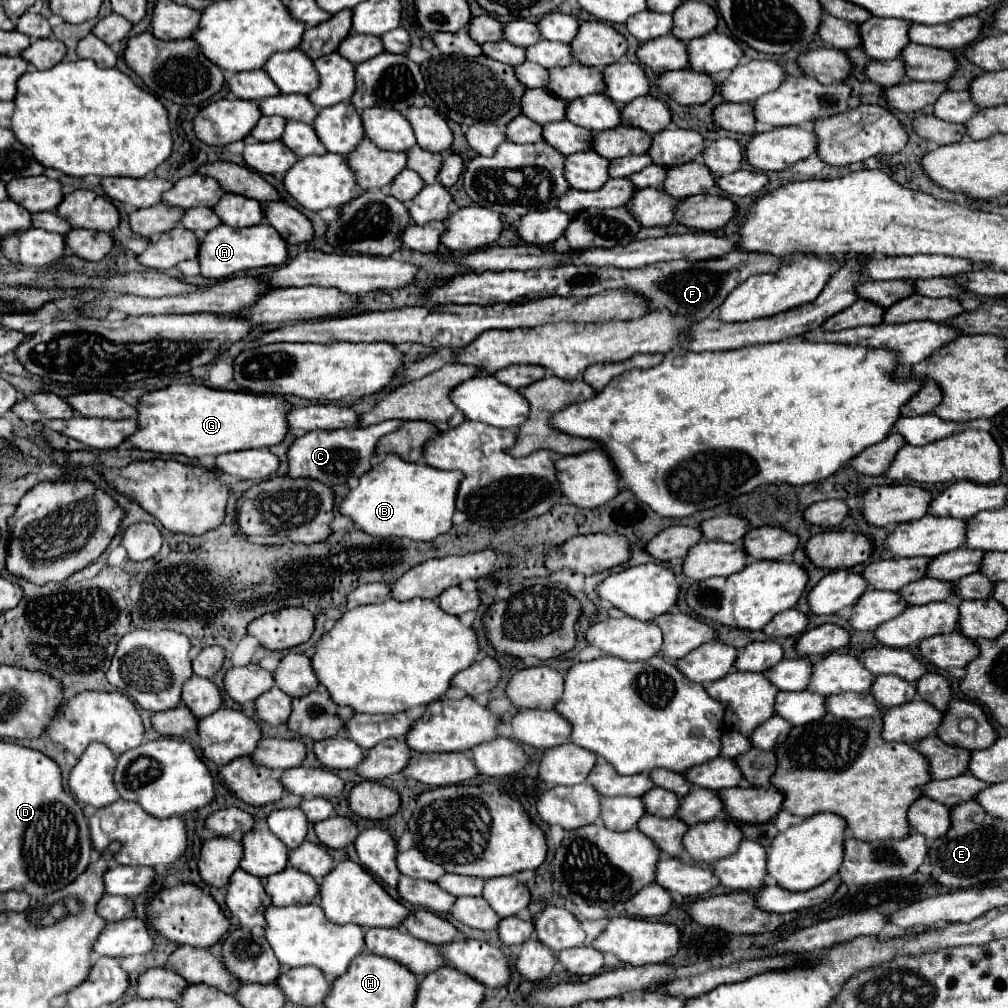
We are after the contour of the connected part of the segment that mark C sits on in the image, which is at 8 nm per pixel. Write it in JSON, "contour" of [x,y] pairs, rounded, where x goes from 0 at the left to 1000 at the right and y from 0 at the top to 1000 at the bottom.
{"contour":[[[382,417],[378,421],[370,421],[364,425],[344,425],[330,429],[305,429],[291,437],[285,446],[287,472],[289,474],[311,474],[324,482],[344,480],[350,472],[360,472],[368,460],[366,456],[372,452],[374,437],[398,423],[398,417]]]}

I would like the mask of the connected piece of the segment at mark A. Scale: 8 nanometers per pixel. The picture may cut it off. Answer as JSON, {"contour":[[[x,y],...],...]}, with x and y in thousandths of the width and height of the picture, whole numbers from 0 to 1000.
{"contour":[[[257,222],[249,226],[229,226],[229,224],[215,224],[211,226],[205,236],[199,240],[197,248],[197,262],[199,272],[207,278],[223,278],[237,270],[259,266],[259,264],[281,264],[285,258],[285,240],[275,232],[269,222]]]}

